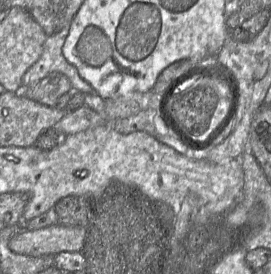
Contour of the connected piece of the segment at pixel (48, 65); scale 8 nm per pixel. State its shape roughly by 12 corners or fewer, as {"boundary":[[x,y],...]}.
{"boundary":[[70,27],[46,38],[43,52],[24,74],[21,88],[52,72],[72,89],[96,93],[62,53]]}

